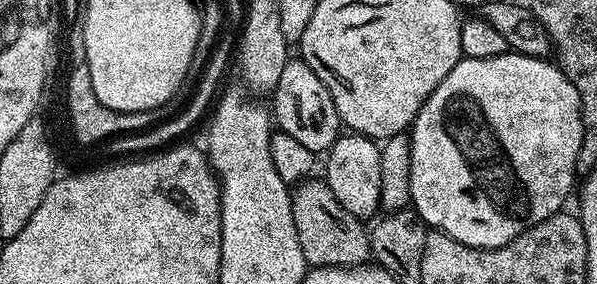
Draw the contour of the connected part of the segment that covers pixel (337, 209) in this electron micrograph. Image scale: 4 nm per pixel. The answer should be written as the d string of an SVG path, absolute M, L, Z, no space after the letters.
M314 181L297 183L290 196L292 220L296 220L296 236L300 240L300 252L304 252L307 267L363 265L371 257L367 227L352 216L352 212L348 212L336 196L332 196L325 181Z

